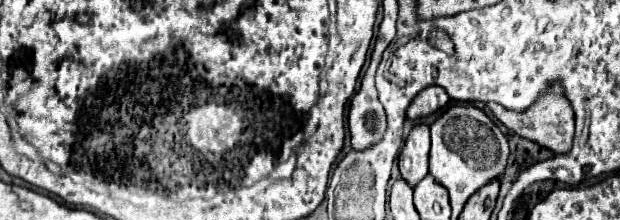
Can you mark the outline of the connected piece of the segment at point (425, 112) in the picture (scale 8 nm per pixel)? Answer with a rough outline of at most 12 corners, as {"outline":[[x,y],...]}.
{"outline":[[438,85],[416,95],[408,119],[416,121],[448,105]]}

